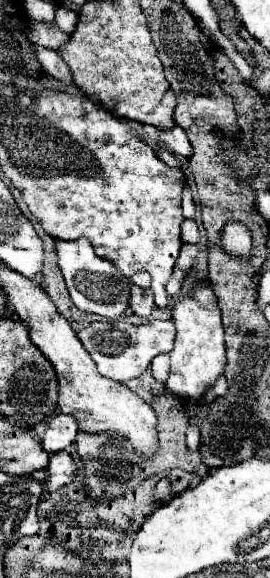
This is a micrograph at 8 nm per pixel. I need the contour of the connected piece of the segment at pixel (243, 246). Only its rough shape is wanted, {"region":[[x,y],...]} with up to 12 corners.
{"region":[[226,222],[220,248],[232,258],[248,260],[252,232],[242,222]]}

